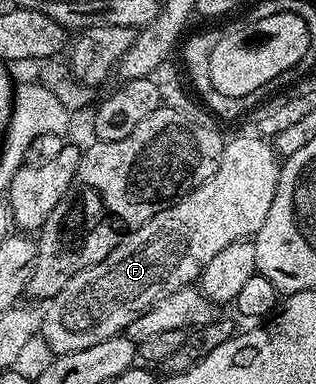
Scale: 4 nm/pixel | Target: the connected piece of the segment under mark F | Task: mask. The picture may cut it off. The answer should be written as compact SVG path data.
M256 135L249 137L229 137L225 142L223 159L219 159L219 167L211 179L207 179L197 189L180 197L172 205L159 211L143 227L128 233L95 267L87 267L79 271L59 291L59 295L48 298L41 315L40 340L49 344L50 354L83 351L83 347L91 347L95 343L103 343L103 339L111 339L124 334L125 329L143 311L147 311L159 299L169 293L192 286L200 278L203 267L223 251L223 247L231 247L231 243L252 238L263 227L263 219L267 219L267 211L271 211L271 199L275 199L275 187L279 183L281 161L279 154L268 140Z

